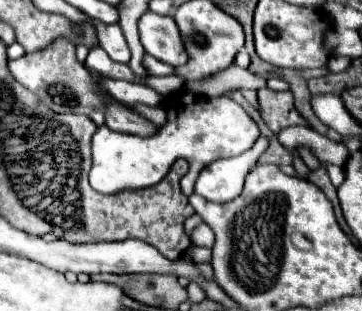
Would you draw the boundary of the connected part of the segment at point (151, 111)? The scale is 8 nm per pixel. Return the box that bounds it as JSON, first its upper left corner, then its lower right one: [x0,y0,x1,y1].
[128,103,165,127]

